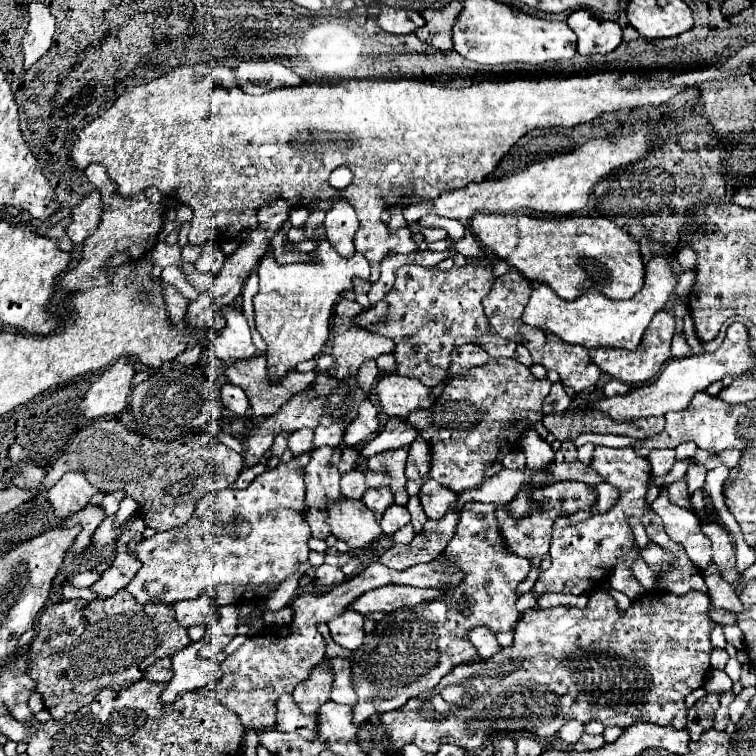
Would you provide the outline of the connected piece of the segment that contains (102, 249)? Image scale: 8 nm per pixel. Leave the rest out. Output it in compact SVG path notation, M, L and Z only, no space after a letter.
M89 165L85 169L87 179L101 191L103 195L103 217L101 217L101 227L99 231L93 233L93 237L85 239L83 243L83 259L79 261L79 265L75 269L71 269L69 273L65 273L59 281L61 289L69 289L69 291L85 291L87 287L99 287L105 285L109 281L109 275L103 275L103 269L107 267L109 259L115 253L123 253L127 251L131 255L133 261L141 259L145 253L149 253L155 243L157 243L157 235L163 229L163 213L159 213L161 205L159 203L151 203L145 197L145 191L133 195L133 197L123 197L117 193L117 185L109 179L107 169L103 165Z

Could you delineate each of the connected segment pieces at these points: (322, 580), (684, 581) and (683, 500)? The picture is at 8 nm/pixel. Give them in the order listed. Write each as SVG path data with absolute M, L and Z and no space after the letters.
M327 563L317 567L317 571L315 571L315 583L323 585L323 587L339 585L343 579L345 579L343 571L339 567L333 567L333 565L327 565Z
M665 531L649 533L649 539L655 541L657 545L665 547L665 551L671 551L677 557L673 571L657 577L657 585L655 585L657 589L663 589L663 591L669 591L669 593L675 593L675 595L685 595L691 589L707 593L707 587L705 587L705 581L701 577L701 571L697 567L693 567L693 563L687 559L685 549L681 545L673 543L665 535Z
M685 477L675 481L675 483L671 483L671 485L665 485L665 487L669 489L669 501L671 503L675 503L679 507L685 507L689 511L695 511L693 505L691 505L691 495L687 491L687 479Z

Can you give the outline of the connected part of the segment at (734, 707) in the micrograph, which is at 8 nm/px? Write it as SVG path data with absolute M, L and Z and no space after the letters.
M741 697L741 699L737 699L737 701L733 701L731 705L729 705L729 717L731 717L731 721L733 723L737 723L739 719L741 719L741 715L743 715L743 711L747 709L747 701L745 701L745 697Z

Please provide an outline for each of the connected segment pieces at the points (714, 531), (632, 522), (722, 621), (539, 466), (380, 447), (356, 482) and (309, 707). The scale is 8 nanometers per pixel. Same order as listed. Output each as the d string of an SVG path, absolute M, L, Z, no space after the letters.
M703 523L703 531L713 541L713 561L723 579L729 579L731 585L739 585L741 573L735 569L735 545L729 531L719 523Z
M629 517L629 519L627 519L627 523L629 523L629 527L633 529L633 535L635 535L635 541L637 541L635 549L637 549L637 553L639 553L639 549L641 549L641 547L645 547L645 545L649 543L647 533L645 533L645 525L643 525L637 517Z
M711 609L711 619L719 625L735 625L735 615L721 609Z
M525 431L521 439L521 451L527 457L527 469L537 473L547 473L549 465L555 459L555 453L547 441L541 441L535 431Z
M389 419L389 423L385 425L385 429L375 435L375 439L371 439L363 449L361 449L361 457L373 455L375 451L387 451L393 447L401 447L401 445L411 445L417 439L417 429L407 423L405 419Z
M353 471L353 473L343 475L343 479L341 479L341 491L343 491L343 495L347 499L361 501L363 499L363 493L367 491L363 471Z
M329 661L323 665L317 665L313 669L311 679L307 679L305 683L299 683L293 691L293 699L297 701L301 713L305 715L315 715L315 711L319 709L321 703L325 703L329 699L331 693L331 669L329 669Z

